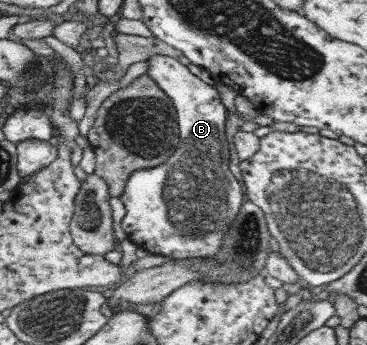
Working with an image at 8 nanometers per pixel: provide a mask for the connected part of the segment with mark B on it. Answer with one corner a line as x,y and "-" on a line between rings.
164,54
156,55
146,61
148,74
162,87
177,108
181,145
177,153
166,164
156,168
138,170
128,177
127,187
120,197
126,204
126,218
123,227
133,243
150,253
161,254
174,260
189,257
213,257
224,247
224,237
231,224
238,217
242,205
248,200
244,195
242,183
230,171
230,146
226,121
228,109
222,103
220,91
204,83
194,75
183,62

